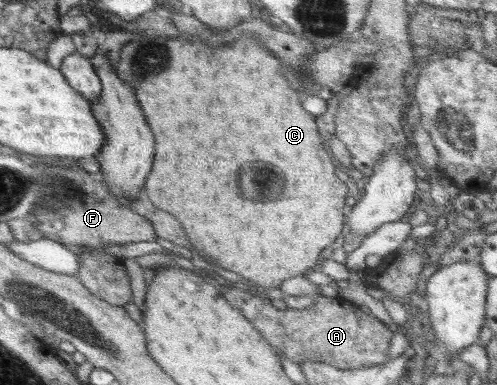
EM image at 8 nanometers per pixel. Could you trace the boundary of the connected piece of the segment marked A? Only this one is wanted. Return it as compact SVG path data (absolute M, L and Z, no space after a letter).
M226 284L222 292L228 304L263 334L277 354L295 363L320 361L339 369L359 369L384 364L391 359L388 348L394 332L374 315L362 312L359 306L345 299L335 299L328 307L322 300L304 310L278 310L268 299L247 293L239 285Z

